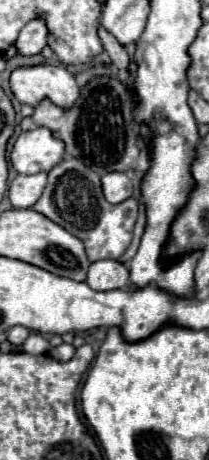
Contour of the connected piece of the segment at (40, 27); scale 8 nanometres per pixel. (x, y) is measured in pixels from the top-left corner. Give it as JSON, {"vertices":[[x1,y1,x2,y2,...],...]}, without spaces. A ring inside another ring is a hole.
{"vertices":[[42,18,30,20,22,28,22,32,20,32,18,40,16,40,18,52,26,54,26,56,38,54,46,44,48,44,48,26,46,26,46,22,42,22]]}

